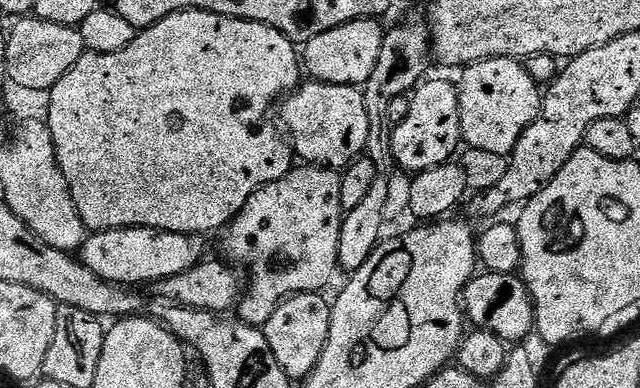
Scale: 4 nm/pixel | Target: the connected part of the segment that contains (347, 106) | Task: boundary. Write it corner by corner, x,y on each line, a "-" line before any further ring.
308,80
283,99
283,106
285,126
283,129
286,134
288,129
287,137
290,139
290,145
297,159
304,158
300,160
325,168
347,168
367,151
364,149
368,146
368,137
372,134
374,120
366,112
364,95
357,87

